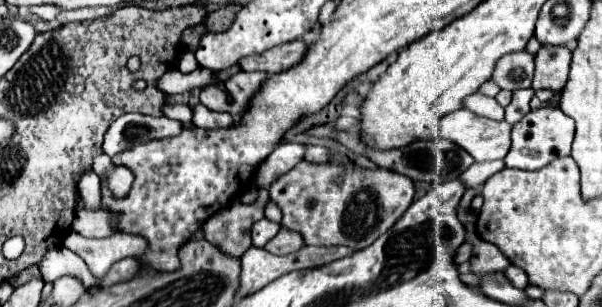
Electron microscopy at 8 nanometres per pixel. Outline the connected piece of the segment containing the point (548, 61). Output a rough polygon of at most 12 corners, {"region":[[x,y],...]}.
{"region":[[541,47],[533,89],[561,91],[571,65],[567,47]]}

